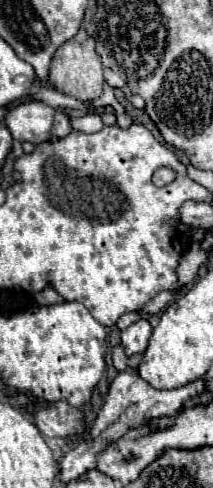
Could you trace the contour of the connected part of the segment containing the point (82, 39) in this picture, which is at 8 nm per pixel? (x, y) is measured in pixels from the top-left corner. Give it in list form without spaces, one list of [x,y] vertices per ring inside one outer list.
[[[81,28],[75,38],[65,42],[53,56],[49,68],[49,84],[63,94],[69,94],[81,102],[91,102],[103,94],[103,74],[101,74],[101,58],[95,52],[93,38]]]

